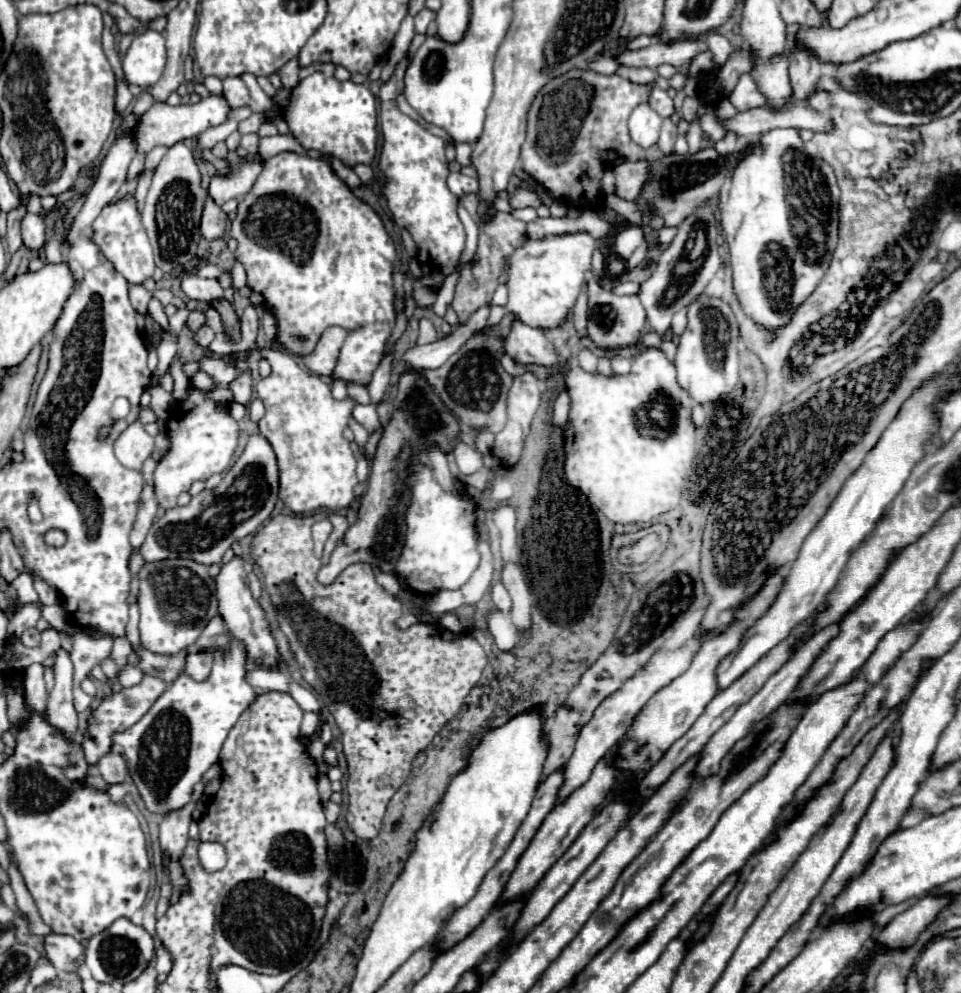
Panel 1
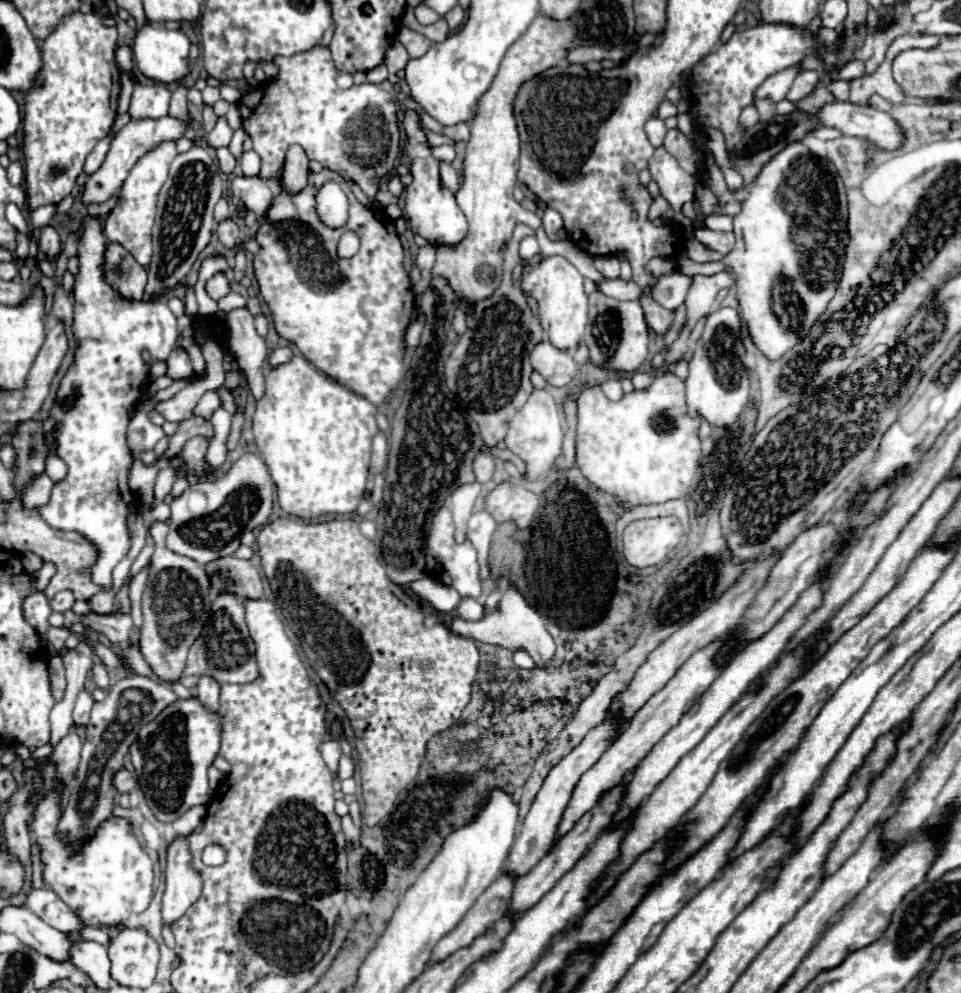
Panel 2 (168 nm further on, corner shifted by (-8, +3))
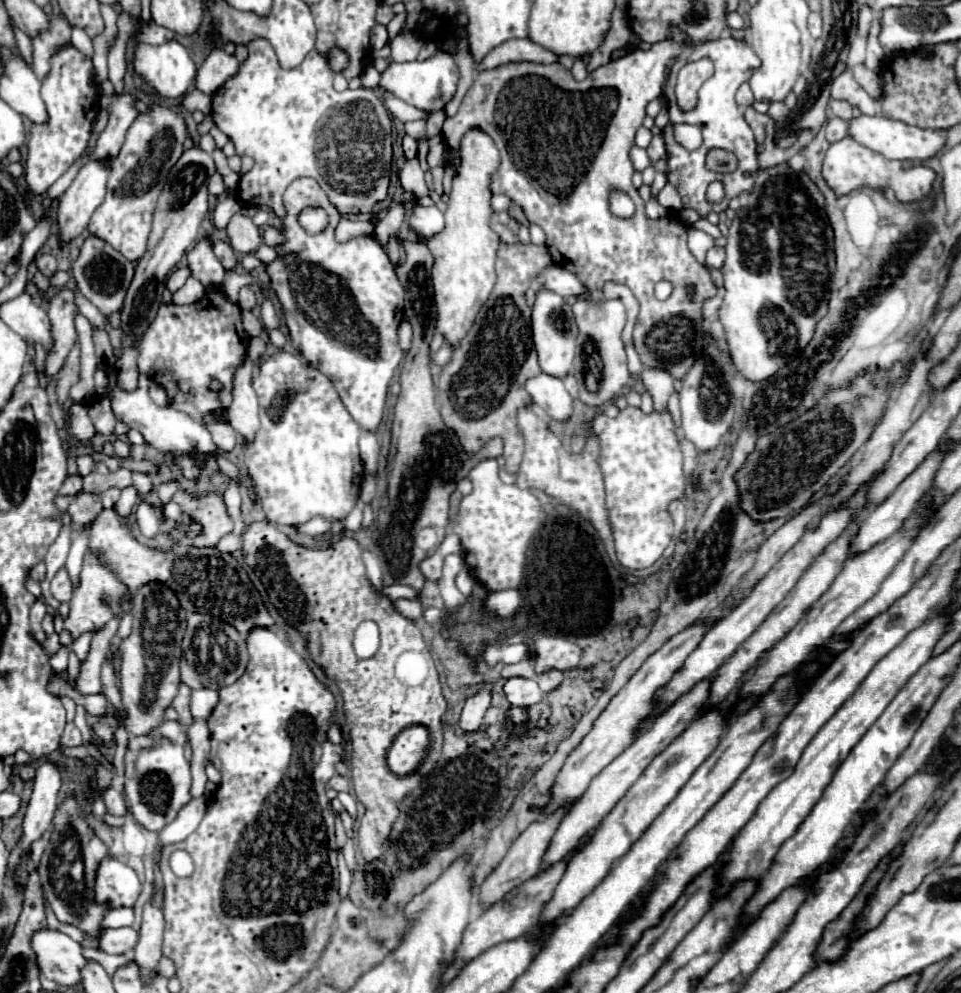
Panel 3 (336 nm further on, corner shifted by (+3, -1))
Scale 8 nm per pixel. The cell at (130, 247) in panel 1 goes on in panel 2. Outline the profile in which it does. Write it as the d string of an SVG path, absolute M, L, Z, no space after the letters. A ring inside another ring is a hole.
M160 143L160 147L154 147L148 151L148 155L142 155L126 177L118 203L106 217L106 239L128 249L128 253L132 253L140 265L148 265L152 259L152 225L156 215L156 201L160 187L168 177L168 167L176 155L176 143Z

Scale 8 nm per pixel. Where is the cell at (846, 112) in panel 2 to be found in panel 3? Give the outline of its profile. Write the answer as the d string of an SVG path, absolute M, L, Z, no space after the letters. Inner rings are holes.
M859 115L847 121L849 123L849 137L853 137L857 143L881 153L887 159L895 161L925 161L939 153L945 145L945 131L935 131L935 129L921 129L915 125L907 125L903 121L885 117L885 115Z

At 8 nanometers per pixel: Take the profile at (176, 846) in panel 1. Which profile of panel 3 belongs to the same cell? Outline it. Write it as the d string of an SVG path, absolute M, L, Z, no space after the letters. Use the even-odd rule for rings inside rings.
M147 901L143 911L143 925L139 931L139 943L135 947L135 959L137 959L137 965L141 967L141 973L157 967L161 959L163 931L165 931L163 909Z

